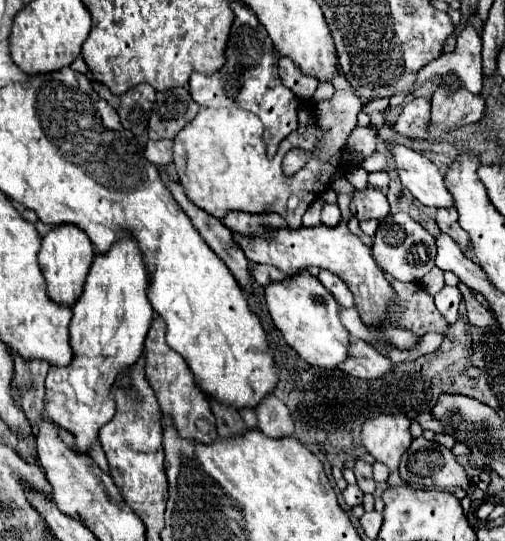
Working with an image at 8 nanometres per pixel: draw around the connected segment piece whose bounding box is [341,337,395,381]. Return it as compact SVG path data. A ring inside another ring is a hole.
M351 337L351 353L347 361L341 365L341 369L351 377L369 381L369 379L381 379L389 375L395 369L395 363L385 355L377 353L375 347L371 347L369 343Z

